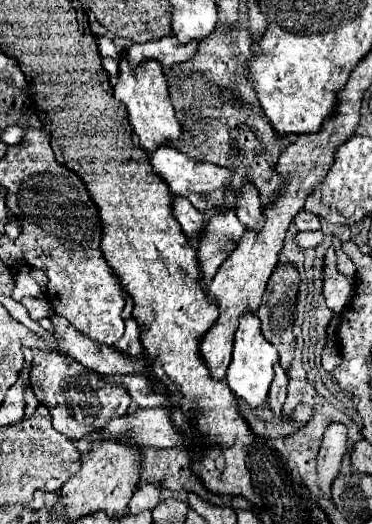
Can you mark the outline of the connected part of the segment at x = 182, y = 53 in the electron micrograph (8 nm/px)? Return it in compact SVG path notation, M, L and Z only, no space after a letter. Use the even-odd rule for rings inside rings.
M173 35L161 37L159 41L133 43L127 47L131 65L137 65L145 59L157 59L163 67L189 61L191 57L195 57L195 49L199 49L199 41L191 41L191 45L179 45L179 41L175 41Z

